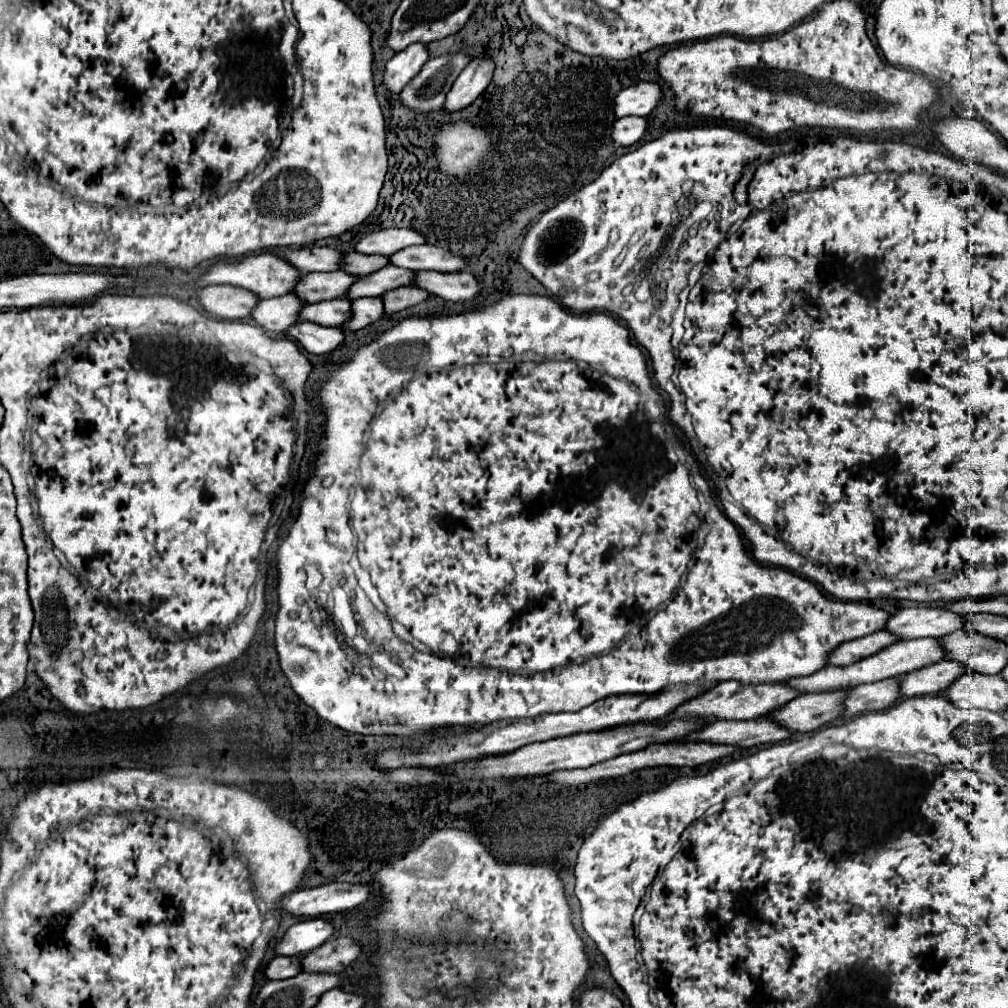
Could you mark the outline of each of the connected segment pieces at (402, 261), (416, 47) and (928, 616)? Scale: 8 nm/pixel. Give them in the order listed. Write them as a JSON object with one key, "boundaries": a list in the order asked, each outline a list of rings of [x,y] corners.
{"boundaries":[[[[431,244],[409,246],[391,256],[391,264],[399,268],[409,268],[413,272],[421,270],[437,270],[437,272],[463,272],[467,268],[465,256],[453,256],[453,252],[445,252],[445,248],[437,248]]],[[[409,44],[405,50],[397,52],[385,66],[385,80],[383,86],[389,92],[399,94],[405,84],[409,84],[429,60],[429,52],[425,44]]],[[[913,606],[913,608],[903,608],[895,616],[891,616],[885,630],[891,630],[905,640],[941,638],[947,636],[949,632],[961,630],[961,624],[965,624],[965,616],[955,614],[951,610]]]]}

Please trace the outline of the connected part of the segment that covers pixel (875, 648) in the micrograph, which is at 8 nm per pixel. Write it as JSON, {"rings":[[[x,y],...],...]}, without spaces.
{"rings":[[[885,630],[873,632],[865,638],[857,638],[853,642],[847,642],[847,644],[841,644],[839,648],[835,648],[833,654],[829,656],[829,664],[833,664],[833,666],[855,664],[857,660],[863,660],[865,656],[873,656],[873,652],[879,652],[881,648],[885,648],[893,642],[899,642],[897,636],[889,636],[889,632],[885,632]]]}

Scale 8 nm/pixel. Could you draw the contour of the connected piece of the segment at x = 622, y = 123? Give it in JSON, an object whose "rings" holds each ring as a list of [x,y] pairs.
{"rings":[[[627,116],[627,118],[615,120],[611,138],[619,146],[633,146],[643,138],[645,132],[647,132],[647,118]]]}

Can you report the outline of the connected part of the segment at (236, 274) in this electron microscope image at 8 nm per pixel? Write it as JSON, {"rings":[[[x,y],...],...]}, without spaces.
{"rings":[[[271,252],[267,254],[257,254],[257,256],[247,256],[237,264],[215,264],[209,272],[205,272],[199,280],[197,286],[209,286],[209,284],[231,284],[231,286],[241,286],[247,288],[255,294],[259,294],[261,298],[273,298],[273,296],[283,296],[293,292],[293,284],[297,284],[301,272],[297,268],[293,268],[293,264],[289,264],[287,260],[281,260],[279,256],[273,256]]]}

